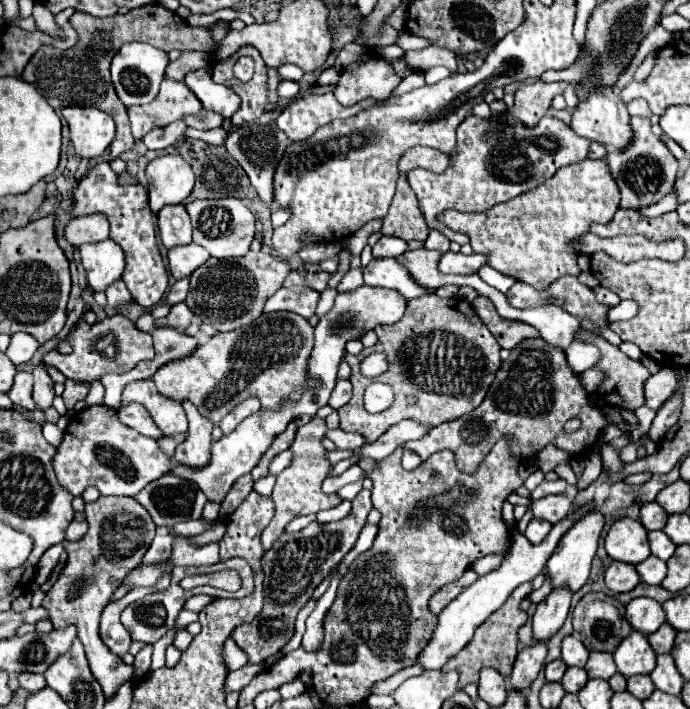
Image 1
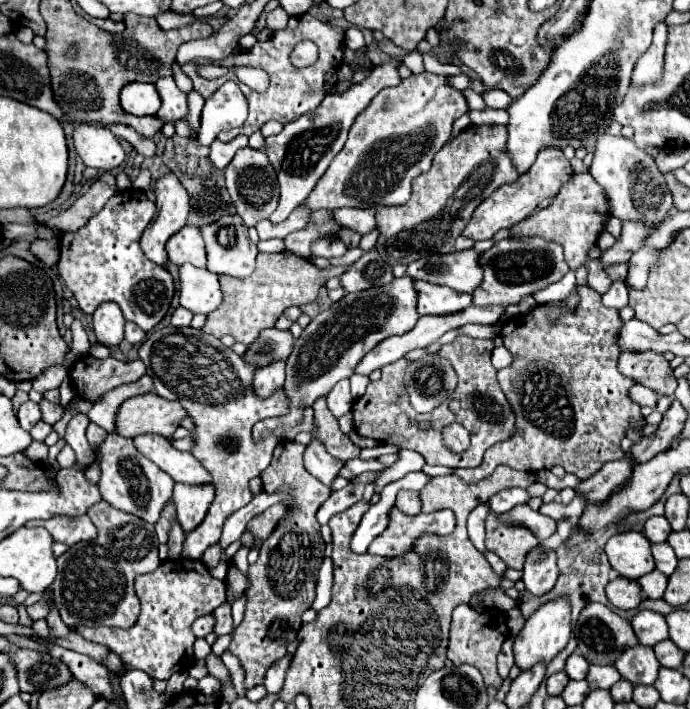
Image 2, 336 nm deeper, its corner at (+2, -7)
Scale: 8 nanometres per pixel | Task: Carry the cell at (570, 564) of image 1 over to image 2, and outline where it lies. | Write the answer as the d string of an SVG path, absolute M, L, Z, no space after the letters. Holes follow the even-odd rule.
M566 595L552 599L548 603L544 603L542 607L538 607L524 623L522 631L516 635L514 641L514 657L516 657L516 665L524 671L530 669L532 665L536 665L538 661L550 663L554 659L554 655L558 655L568 639L570 639L570 631L572 631L572 621L570 621L570 599Z

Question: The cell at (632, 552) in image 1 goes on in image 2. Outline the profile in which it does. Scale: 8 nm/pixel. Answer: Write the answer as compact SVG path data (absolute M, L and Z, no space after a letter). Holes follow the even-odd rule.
M626 531L610 537L606 543L606 555L612 569L616 569L622 577L640 579L654 571L650 541L638 531Z

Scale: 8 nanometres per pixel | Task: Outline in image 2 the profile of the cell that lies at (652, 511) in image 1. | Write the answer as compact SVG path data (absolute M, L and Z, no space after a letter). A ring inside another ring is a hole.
M650 517L644 523L644 535L650 539L650 543L662 543L668 539L672 527L666 517Z

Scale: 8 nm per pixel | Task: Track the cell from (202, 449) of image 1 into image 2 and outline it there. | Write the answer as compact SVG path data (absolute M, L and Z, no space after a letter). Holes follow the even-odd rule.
M176 483L172 493L172 503L178 511L178 521L184 531L198 527L214 499L214 487L210 485L186 485Z

